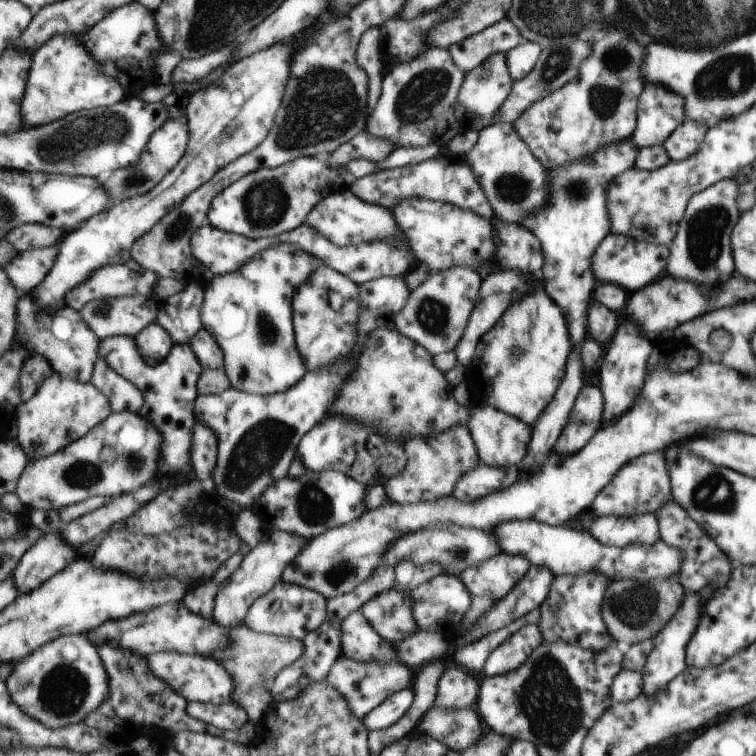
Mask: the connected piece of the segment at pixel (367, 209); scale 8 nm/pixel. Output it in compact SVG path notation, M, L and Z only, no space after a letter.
M341 190L322 198L318 206L310 212L304 224L314 227L320 231L327 239L331 239L335 245L346 247L347 245L357 245L361 242L382 242L382 240L392 240L398 238L402 242L409 243L404 230L398 228L398 222L394 220L394 214L387 208L362 202L353 191Z

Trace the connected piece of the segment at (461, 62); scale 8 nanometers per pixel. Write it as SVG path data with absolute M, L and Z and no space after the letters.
M504 19L447 49L458 68L464 73L470 73L494 57L494 54L508 53L523 41L522 32L514 26L513 21Z

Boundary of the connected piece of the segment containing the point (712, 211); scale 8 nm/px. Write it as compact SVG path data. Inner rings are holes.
M726 178L701 193L693 194L685 210L684 220L678 227L677 236L668 245L669 258L666 270L669 276L700 286L716 286L718 280L730 280L736 269L732 234L734 225L741 220L741 211L738 210L740 193L735 178Z

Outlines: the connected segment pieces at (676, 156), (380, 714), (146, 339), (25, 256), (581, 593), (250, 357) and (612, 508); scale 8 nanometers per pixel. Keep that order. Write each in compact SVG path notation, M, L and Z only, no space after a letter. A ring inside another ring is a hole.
M685 118L684 122L674 129L662 145L670 160L680 162L680 160L690 158L701 149L707 132L706 123Z
M406 687L404 690L394 693L392 697L386 698L369 714L364 716L364 723L370 731L380 730L392 726L399 718L406 714L406 710L412 706L414 700L412 689Z
M157 322L146 326L136 336L138 350L148 366L156 366L164 361L172 352L176 343L169 331L161 327Z
M60 245L51 246L48 248L41 248L32 251L19 252L18 256L6 266L6 270L10 270L10 276L14 278L14 282L18 282L18 290L31 294L38 286L42 284L43 280L48 278L50 272L57 262L60 254Z
M586 572L580 576L556 576L546 600L539 606L541 613L537 625L541 629L544 640L574 644L592 652L606 650L606 646L610 646L613 639L602 618L602 600L610 581L602 572ZM558 584L572 584L572 596L570 596L570 588L564 588ZM562 616L568 616L568 618L562 618Z
M276 244L246 262L242 269L224 276L215 275L205 286L205 300L201 308L203 327L222 349L225 372L232 388L249 393L270 395L300 384L308 372L297 349L294 334L292 303L310 274L320 268L320 260L294 244Z
M652 452L634 458L618 470L618 478L594 499L590 511L595 517L600 516L634 516L637 514L657 513L666 502L674 501L672 476L668 476L666 462L662 452Z

